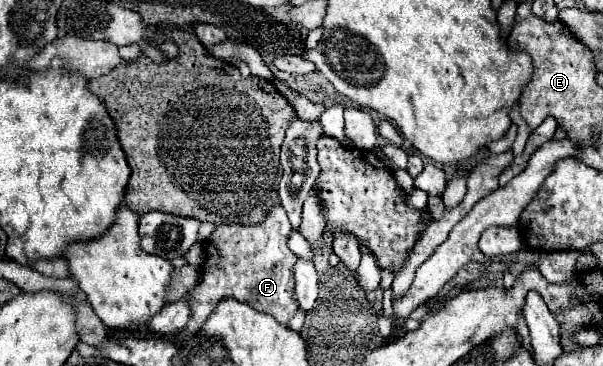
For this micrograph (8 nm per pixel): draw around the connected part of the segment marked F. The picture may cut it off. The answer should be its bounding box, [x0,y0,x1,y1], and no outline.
[174,207,298,341]

